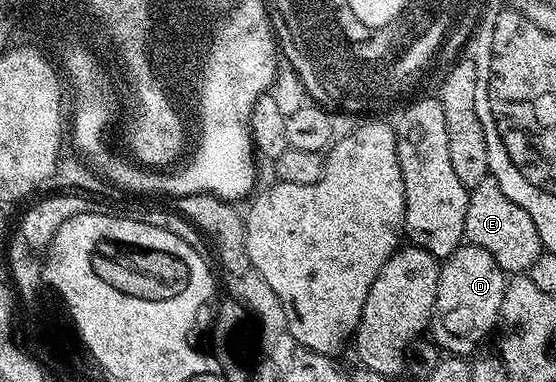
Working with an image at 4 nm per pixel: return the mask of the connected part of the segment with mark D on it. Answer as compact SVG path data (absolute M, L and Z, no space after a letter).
M465 243L441 263L441 276L437 286L437 300L428 330L433 331L432 342L442 352L453 357L469 357L478 350L481 338L499 323L507 272L479 245Z

